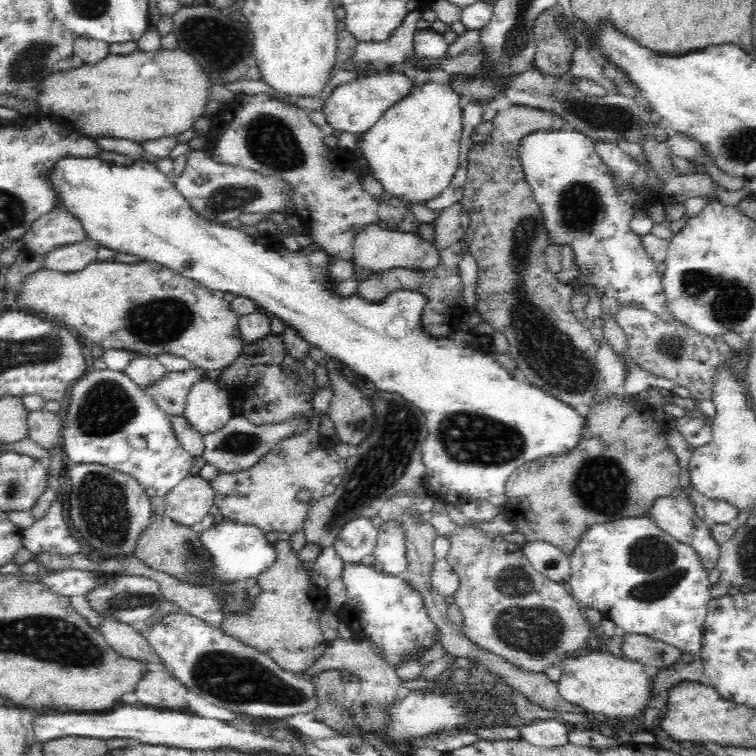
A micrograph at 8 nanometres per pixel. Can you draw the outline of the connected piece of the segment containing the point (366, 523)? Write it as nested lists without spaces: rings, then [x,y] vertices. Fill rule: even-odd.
[[[360,516],[348,522],[334,545],[340,561],[344,565],[361,563],[366,556],[373,554],[378,534],[378,528],[368,518]]]

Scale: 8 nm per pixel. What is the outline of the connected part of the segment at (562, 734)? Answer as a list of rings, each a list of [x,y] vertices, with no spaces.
[[[538,720],[519,728],[522,739],[542,748],[556,748],[568,743],[570,726],[556,720]]]

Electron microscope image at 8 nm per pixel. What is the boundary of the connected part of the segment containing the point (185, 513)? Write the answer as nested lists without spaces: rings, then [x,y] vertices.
[[[198,475],[183,478],[163,498],[165,512],[177,524],[196,528],[209,514],[215,495],[210,483]]]

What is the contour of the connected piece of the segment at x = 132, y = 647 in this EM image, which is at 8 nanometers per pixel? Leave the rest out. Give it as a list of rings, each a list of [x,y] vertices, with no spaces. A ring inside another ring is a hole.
[[[101,620],[100,632],[119,655],[140,662],[156,662],[162,666],[162,657],[149,644],[149,636],[138,632],[137,626],[124,625],[114,620]]]

